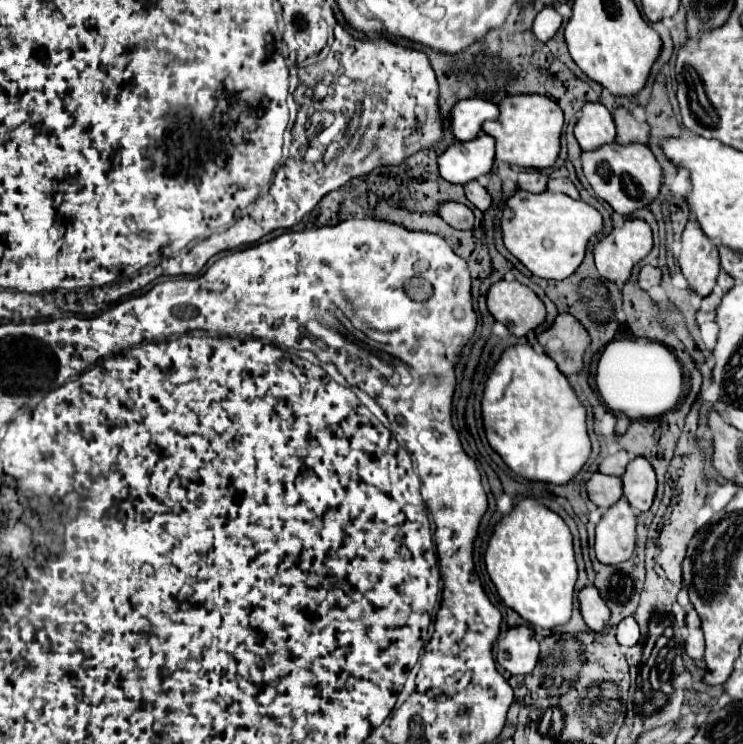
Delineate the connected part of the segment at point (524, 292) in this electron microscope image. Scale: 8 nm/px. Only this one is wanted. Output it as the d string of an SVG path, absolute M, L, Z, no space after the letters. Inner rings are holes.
M517 280L495 282L487 292L487 308L493 318L505 324L515 336L525 336L545 322L545 304L525 284Z

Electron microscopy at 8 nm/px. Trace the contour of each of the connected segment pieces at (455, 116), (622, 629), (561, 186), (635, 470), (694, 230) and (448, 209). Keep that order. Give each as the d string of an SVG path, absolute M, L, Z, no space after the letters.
M469 98L459 100L451 110L451 124L455 138L461 142L473 140L483 130L483 122L499 118L499 106L483 100L483 98Z
M629 616L629 618L625 618L625 620L617 626L617 642L619 642L621 646L629 648L629 646L635 646L637 640L639 640L639 626L637 626L635 618Z
M553 178L553 180L549 180L547 190L551 190L551 192L563 192L563 194L575 198L575 200L579 198L579 192L577 192L577 188L573 186L573 182L569 178Z
M635 458L627 464L627 472L623 474L623 494L629 504L645 512L651 508L657 492L657 474L651 468L647 458Z
M693 216L689 218L683 230L681 244L683 244L679 254L681 272L697 294L707 296L715 288L721 270L719 250L707 236L703 236L703 230L699 228L699 222Z
M447 202L439 206L439 216L455 230L471 230L475 224L473 212L465 204Z

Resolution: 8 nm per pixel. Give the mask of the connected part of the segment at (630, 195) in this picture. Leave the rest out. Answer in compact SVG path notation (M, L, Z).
M613 142L601 146L599 150L583 152L581 158L583 158L583 174L589 180L595 194L625 218L629 218L635 210L647 208L659 196L663 184L663 170L655 160L653 152L643 144L621 146Z

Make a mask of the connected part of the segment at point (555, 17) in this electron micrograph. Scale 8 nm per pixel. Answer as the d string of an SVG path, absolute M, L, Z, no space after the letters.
M551 6L543 8L533 22L533 32L541 42L551 40L559 28L561 28L561 16Z

